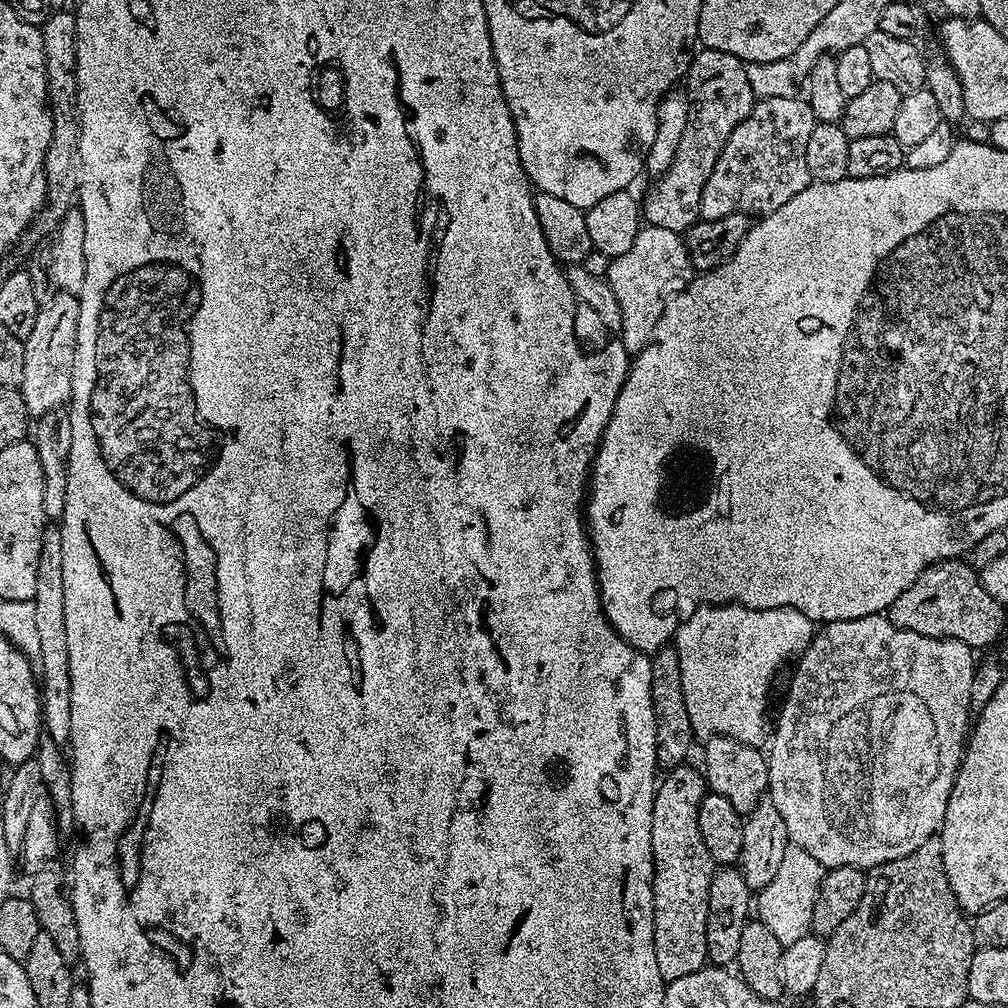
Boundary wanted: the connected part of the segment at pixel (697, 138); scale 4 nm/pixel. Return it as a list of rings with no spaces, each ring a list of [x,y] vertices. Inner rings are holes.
[[[704,50],[701,53],[701,56],[693,55],[686,73],[690,114],[682,142],[678,142],[678,154],[674,154],[670,170],[655,181],[656,188],[650,189],[648,197],[642,200],[642,216],[648,224],[681,234],[687,233],[701,219],[702,190],[728,136],[747,118],[758,99],[752,92],[745,61],[729,52]]]

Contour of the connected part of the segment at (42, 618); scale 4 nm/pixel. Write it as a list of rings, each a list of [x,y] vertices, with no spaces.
[[[56,526],[44,529],[32,605],[40,651],[38,683],[42,689],[42,728],[47,739],[52,740],[56,746],[67,745],[70,734],[70,650],[66,646],[66,586],[62,583],[62,534]]]

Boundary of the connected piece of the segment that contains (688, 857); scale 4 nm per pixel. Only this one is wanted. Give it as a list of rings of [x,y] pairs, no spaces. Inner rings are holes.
[[[685,762],[676,768],[667,769],[663,773],[662,779],[656,786],[656,797],[652,807],[652,863],[650,865],[652,887],[650,898],[654,902],[654,950],[658,958],[658,970],[666,982],[671,982],[674,978],[686,978],[686,974],[701,971],[709,963],[708,951],[706,950],[706,914],[710,902],[710,882],[712,881],[714,865],[710,858],[710,850],[706,850],[706,842],[702,842],[702,830],[698,830],[698,806],[706,794],[706,781],[703,771],[699,767],[691,768],[690,765],[691,763]]]

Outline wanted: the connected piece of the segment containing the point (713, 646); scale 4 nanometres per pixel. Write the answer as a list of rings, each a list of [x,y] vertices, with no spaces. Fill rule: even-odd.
[[[741,604],[696,608],[674,637],[693,733],[701,738],[729,736],[743,744],[763,745],[770,732],[767,708],[772,679],[788,659],[799,657],[813,635],[814,621],[793,608],[758,610]]]

